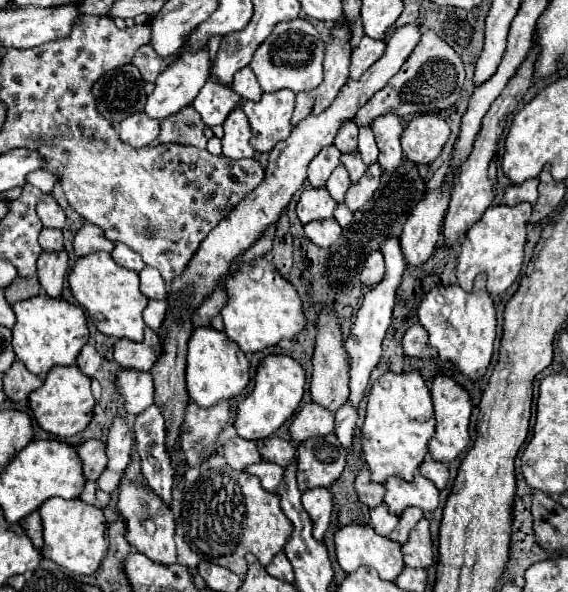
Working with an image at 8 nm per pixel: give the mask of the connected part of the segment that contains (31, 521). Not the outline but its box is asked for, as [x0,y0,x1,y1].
[19,511,43,549]

